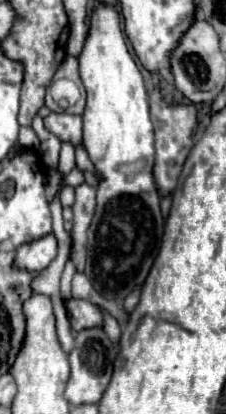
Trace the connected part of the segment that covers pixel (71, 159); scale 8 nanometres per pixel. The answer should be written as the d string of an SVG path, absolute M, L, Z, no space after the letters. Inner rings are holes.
M61 142L61 160L59 160L59 172L67 174L75 168L75 154L73 154L73 144L71 142Z

